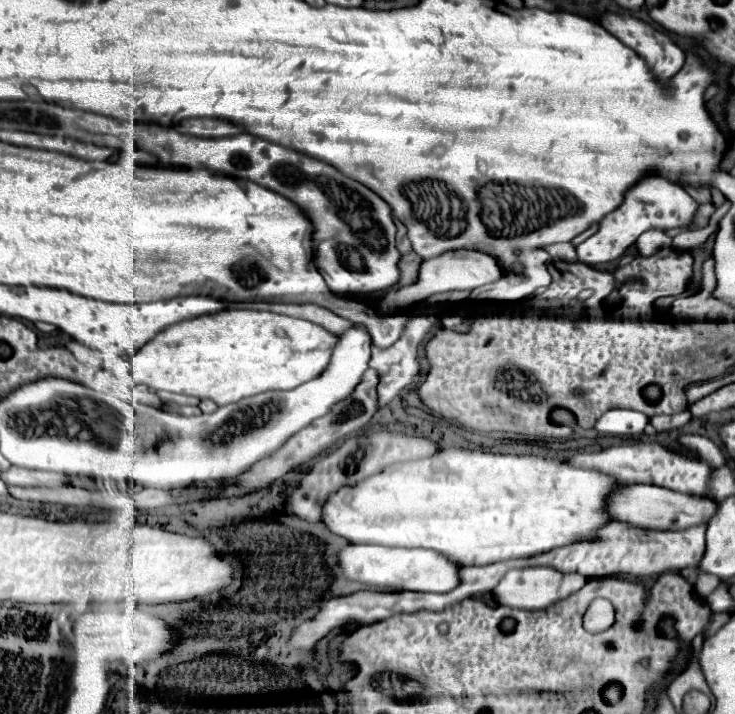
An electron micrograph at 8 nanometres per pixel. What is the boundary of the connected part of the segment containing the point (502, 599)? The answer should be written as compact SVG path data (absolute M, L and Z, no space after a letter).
M533 566L533 568L511 568L503 580L495 588L495 598L503 606L511 608L523 608L523 610L543 610L551 604L557 602L557 582L559 582L559 600L567 598L569 594L577 592L583 584L585 578L577 572L559 572L549 566Z

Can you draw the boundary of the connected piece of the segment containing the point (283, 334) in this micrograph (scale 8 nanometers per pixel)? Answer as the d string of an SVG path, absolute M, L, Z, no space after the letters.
M221 310L177 322L175 326L161 330L157 338L149 340L133 356L127 356L127 360L131 364L133 378L151 390L167 390L197 396L201 400L211 398L219 406L225 406L267 390L289 390L301 382L309 382L309 378L317 378L329 364L335 342L337 336L301 318L257 310Z

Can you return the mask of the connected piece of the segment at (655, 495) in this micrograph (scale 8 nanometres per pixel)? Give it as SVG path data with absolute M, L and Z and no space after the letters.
M631 484L613 488L613 494L607 494L607 510L613 520L629 522L641 528L655 528L655 530L683 530L695 526L695 522L709 522L717 504L703 498L703 496L687 496L681 492L673 492L659 486L647 484Z

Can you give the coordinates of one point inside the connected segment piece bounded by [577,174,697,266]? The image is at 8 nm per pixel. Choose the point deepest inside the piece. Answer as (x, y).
(654, 202)

